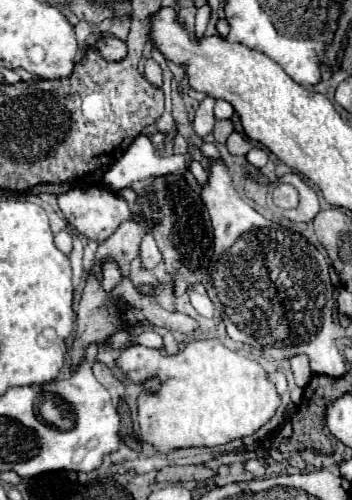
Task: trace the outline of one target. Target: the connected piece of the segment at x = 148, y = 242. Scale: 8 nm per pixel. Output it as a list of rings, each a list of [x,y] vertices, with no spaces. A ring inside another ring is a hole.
[[[150,233],[142,237],[140,243],[140,259],[142,259],[142,269],[154,269],[158,263],[162,263],[162,253],[156,247],[156,241]]]

